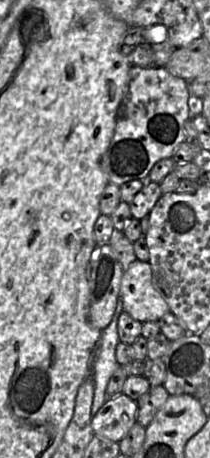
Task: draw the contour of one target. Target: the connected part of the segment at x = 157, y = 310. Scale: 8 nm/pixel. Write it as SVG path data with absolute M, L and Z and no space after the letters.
M135 260L123 272L120 297L123 311L141 323L159 321L170 308L154 283L148 261Z

